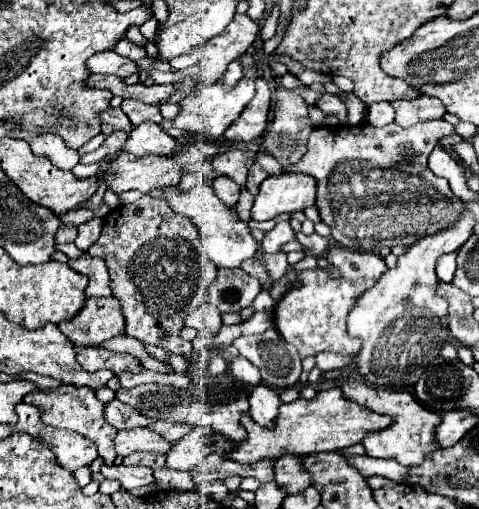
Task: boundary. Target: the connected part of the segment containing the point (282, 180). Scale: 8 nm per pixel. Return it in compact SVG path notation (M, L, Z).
M282 173L282 175L272 175L262 181L260 193L254 199L252 207L252 219L256 221L268 221L274 219L282 213L294 213L294 211L304 211L306 207L314 205L316 201L316 179L312 175L302 175L302 173Z

